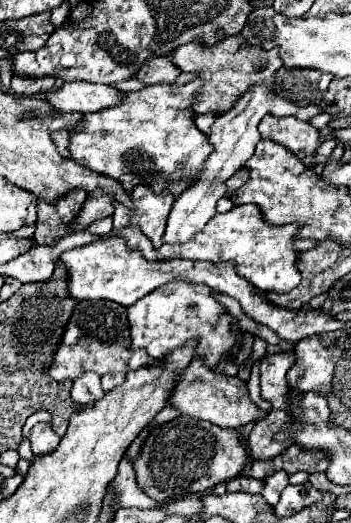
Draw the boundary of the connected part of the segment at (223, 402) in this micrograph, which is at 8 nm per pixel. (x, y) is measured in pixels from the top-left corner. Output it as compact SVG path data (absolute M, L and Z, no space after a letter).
M194 360L190 362L190 366L186 370L182 370L178 374L178 382L172 388L168 404L174 406L180 414L192 416L196 420L208 420L220 428L240 428L252 420L260 420L266 416L262 410L258 410L250 402L244 380L206 370L206 366L202 366L202 362L194 362Z

